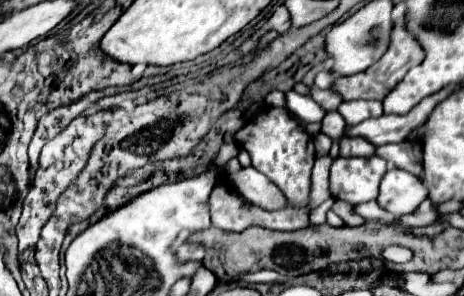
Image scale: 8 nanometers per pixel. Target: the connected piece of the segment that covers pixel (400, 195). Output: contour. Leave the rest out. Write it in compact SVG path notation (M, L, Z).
M390 168L380 182L378 204L392 216L412 214L426 198L428 190L424 182L406 170Z

